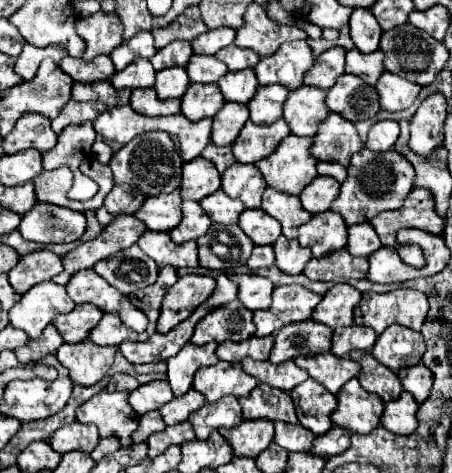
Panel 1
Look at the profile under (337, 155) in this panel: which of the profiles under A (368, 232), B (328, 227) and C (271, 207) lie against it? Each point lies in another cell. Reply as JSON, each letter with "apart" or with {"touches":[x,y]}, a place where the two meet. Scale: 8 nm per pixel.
{"A":"apart","B":"apart","C":"apart"}

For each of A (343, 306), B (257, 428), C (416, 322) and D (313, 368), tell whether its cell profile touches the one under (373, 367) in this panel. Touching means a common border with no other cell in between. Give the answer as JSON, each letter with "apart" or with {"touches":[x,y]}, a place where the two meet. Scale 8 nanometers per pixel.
{"A":"apart","B":"apart","C":"apart","D":{"touches":[357,363]}}

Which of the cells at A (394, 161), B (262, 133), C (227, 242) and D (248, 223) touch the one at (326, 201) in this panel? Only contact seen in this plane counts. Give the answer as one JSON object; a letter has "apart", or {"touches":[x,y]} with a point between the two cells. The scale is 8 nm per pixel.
{"A":{"touches":[337,196]},"B":"apart","C":"apart","D":"apart"}

